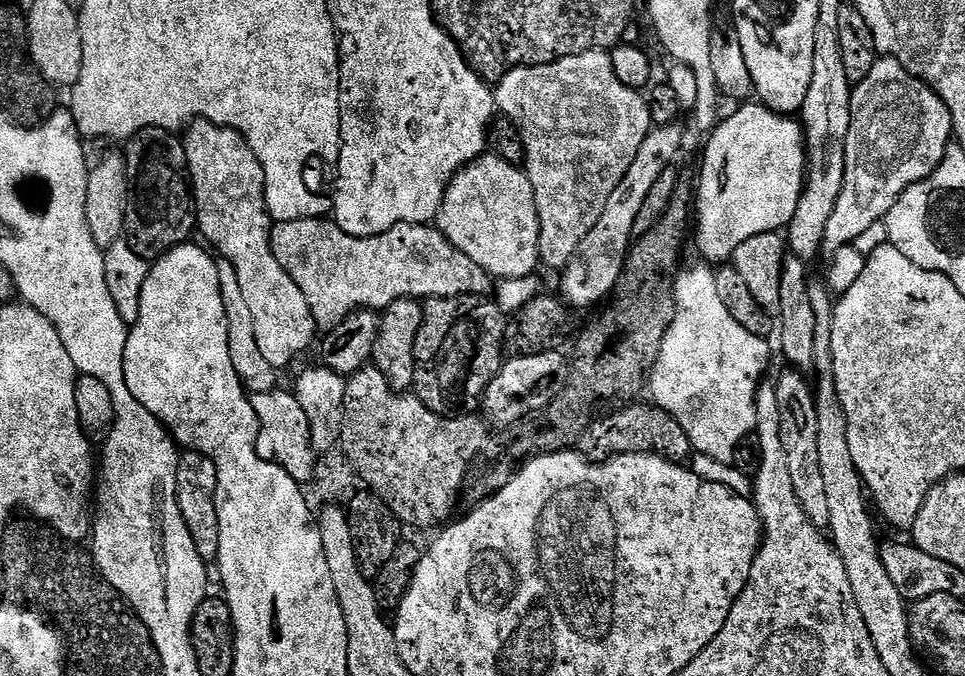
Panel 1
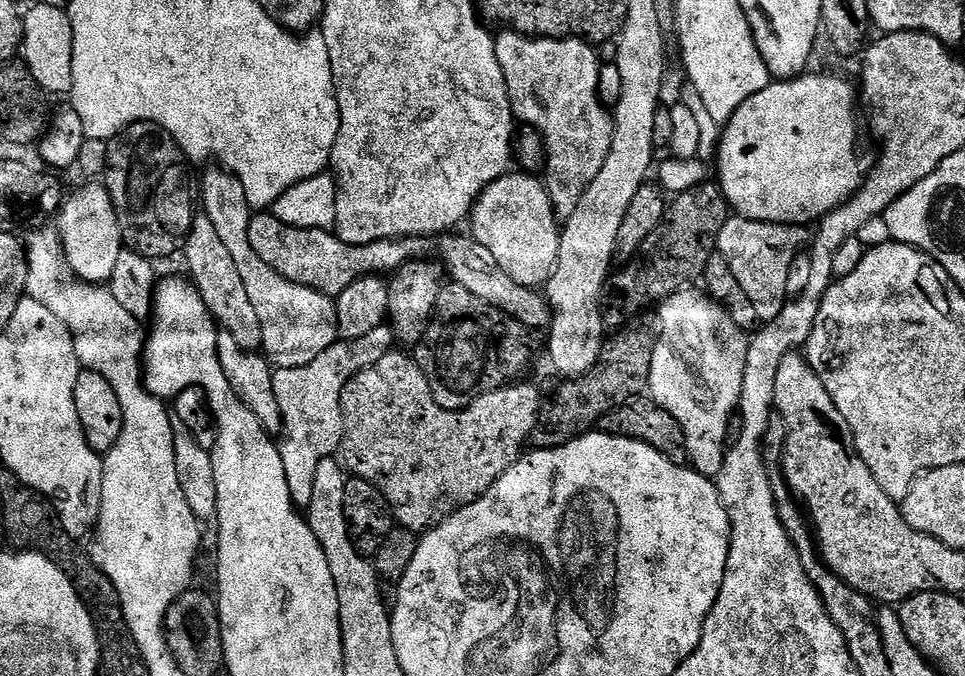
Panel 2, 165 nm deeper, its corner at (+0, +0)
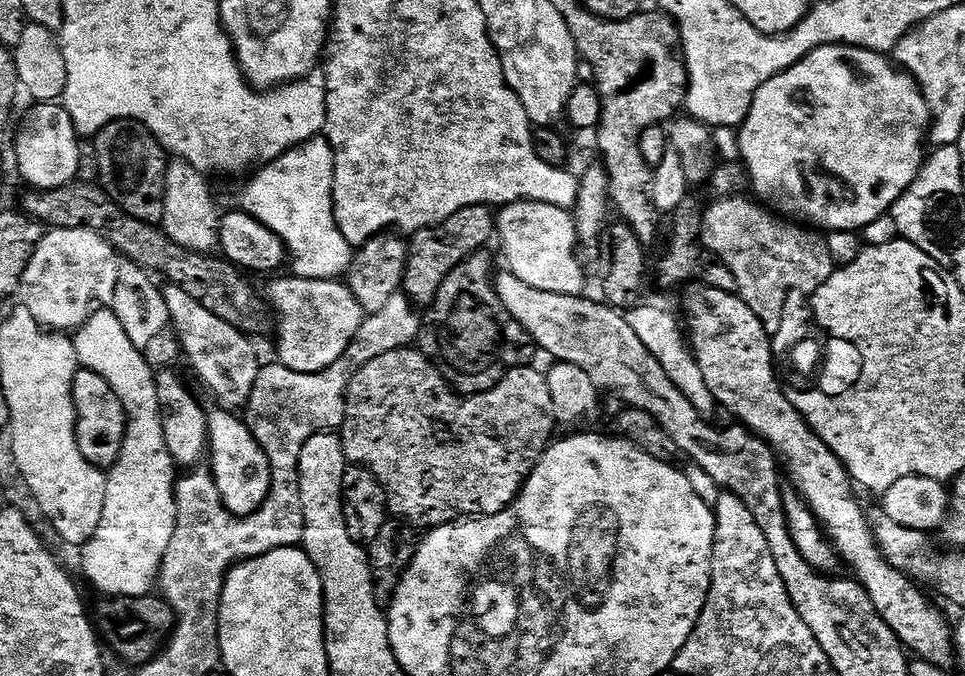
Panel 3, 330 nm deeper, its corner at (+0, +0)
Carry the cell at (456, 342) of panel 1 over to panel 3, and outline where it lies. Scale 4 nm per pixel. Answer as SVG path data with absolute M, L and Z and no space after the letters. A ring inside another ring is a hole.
M481 250L467 256L457 268L450 270L446 282L442 282L438 294L427 305L428 313L423 313L418 337L419 351L463 397L489 392L505 372L527 365L534 351L526 330L500 307L494 287L494 267L486 253Z

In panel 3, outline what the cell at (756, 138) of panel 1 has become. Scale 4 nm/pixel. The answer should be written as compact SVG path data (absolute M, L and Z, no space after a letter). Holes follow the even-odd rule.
M831 44L806 54L806 58L802 58L802 62L798 62L794 66L790 66L790 70L770 78L770 82L766 82L766 86L762 86L756 91L756 97L750 106L748 116L738 129L740 160L748 172L751 191L756 191L755 195L773 213L792 222L803 222L816 230L829 228L832 232L852 232L855 228L870 227L875 220L880 220L883 216L885 219L898 202L898 198L902 198L904 191L914 182L914 178L919 174L926 159L924 140L926 144L931 122L932 115L928 109L928 103L920 87L916 85L915 78L903 70L898 70L897 65L887 55L845 44Z

